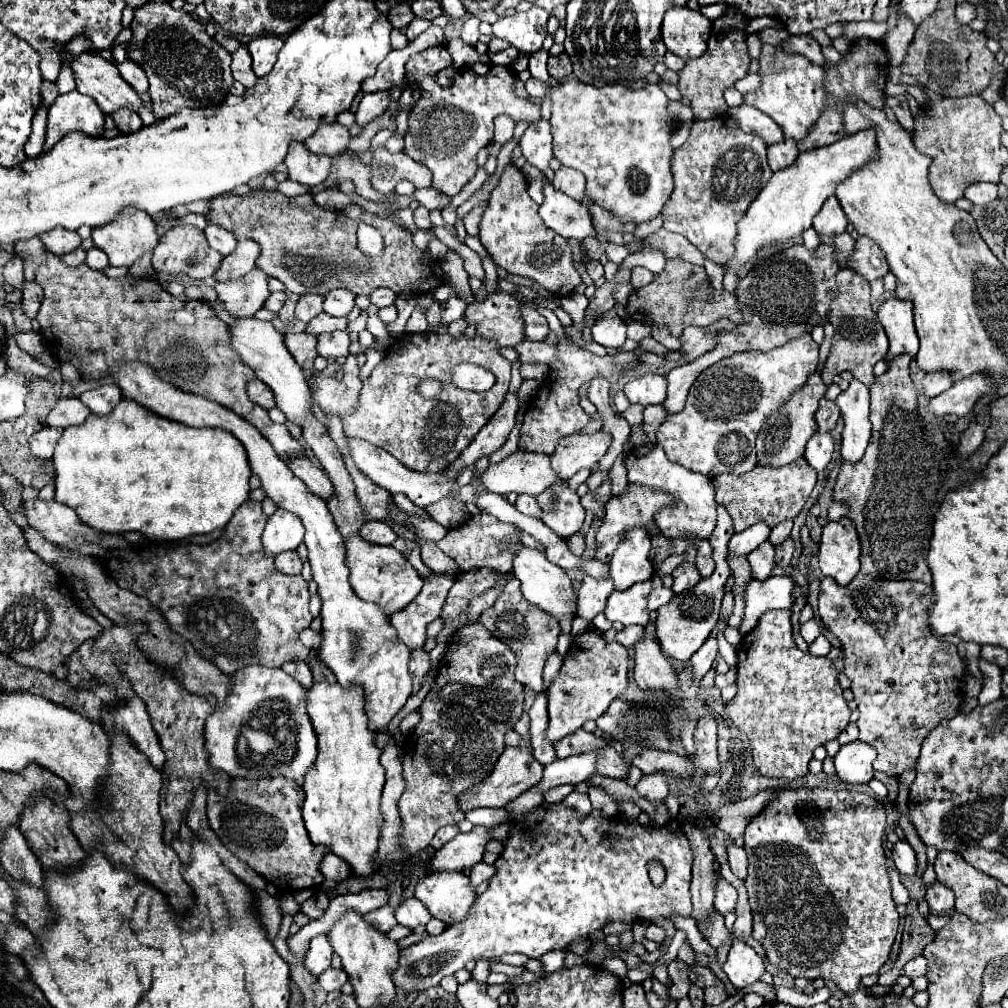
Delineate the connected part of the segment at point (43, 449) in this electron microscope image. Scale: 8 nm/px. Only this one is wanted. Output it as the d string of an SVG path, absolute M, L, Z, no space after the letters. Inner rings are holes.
M45 426L43 430L39 430L37 434L31 436L31 440L29 440L31 452L37 458L51 458L53 456L53 450L55 450L55 444L61 438L61 434L63 434L63 428Z

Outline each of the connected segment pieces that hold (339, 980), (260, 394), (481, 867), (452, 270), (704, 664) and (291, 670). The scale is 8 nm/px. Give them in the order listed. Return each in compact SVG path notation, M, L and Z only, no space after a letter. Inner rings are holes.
M327 968L325 972L319 974L319 982L323 984L323 988L327 992L335 992L339 990L345 982L347 982L347 976L343 970L337 970L337 968Z
M253 378L253 380L247 382L247 394L255 404L263 406L265 410L271 410L275 406L273 392L269 392L269 386L263 384L259 378Z
M479 862L479 864L475 864L473 868L471 868L471 884L473 884L473 888L477 888L481 882L485 882L485 880L489 880L491 876L495 874L495 870L493 870L493 866L489 866L489 864L485 864L485 862Z
M447 250L445 258L443 258L443 272L447 282L459 292L459 298L463 298L467 304L475 302L475 296L469 288L469 274L463 268L463 260L455 250Z
M711 634L707 638L707 642L691 658L691 662L693 662L693 678L703 678L709 672L715 656L717 656L717 638L715 638L715 634Z
M293 660L293 662L287 662L281 666L287 674L291 674L297 682L301 682L305 688L311 688L313 684L313 676L311 676L311 670L307 666L305 660Z

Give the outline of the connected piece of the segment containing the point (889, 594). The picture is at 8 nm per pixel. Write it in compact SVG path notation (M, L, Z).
M857 576L849 586L837 586L833 578L823 578L821 580L821 594L819 594L819 614L823 624L839 638L841 642L841 652L843 652L843 674L851 680L851 692L853 692L853 700L857 702L857 710L859 710L859 740L865 740L869 746L873 746L877 750L877 758L873 762L875 770L881 770L889 776L901 776L905 770L915 770L917 768L917 758L919 758L919 750L923 740L929 736L929 732L933 728L937 728L937 724L941 720L953 718L959 712L959 682L963 678L965 672L965 664L957 652L955 644L949 644L945 640L939 640L931 634L929 626L927 626L927 618L929 618L929 610L933 604L933 588L917 582L917 580L883 580L883 578L873 578L873 576Z

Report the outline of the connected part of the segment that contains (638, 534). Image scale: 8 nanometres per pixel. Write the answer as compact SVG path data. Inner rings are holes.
M629 530L611 558L611 576L615 590L627 590L637 582L653 578L653 564L649 562L651 540L645 530Z

